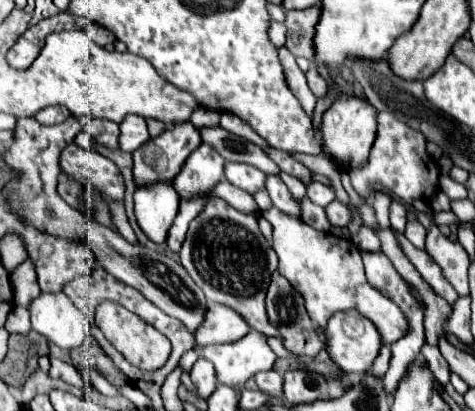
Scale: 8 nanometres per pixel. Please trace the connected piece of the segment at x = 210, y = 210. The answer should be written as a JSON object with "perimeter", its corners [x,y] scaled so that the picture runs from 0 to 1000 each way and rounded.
{"perimeter":[[[444,487],[398,545],[394,579],[377,618],[385,652],[432,710],[436,730],[499,754],[541,808],[592,822],[587,803],[562,779],[558,754],[558,715],[566,676],[583,657],[583,618],[554,579],[541,550],[541,526],[512,521],[469,487]]]}

